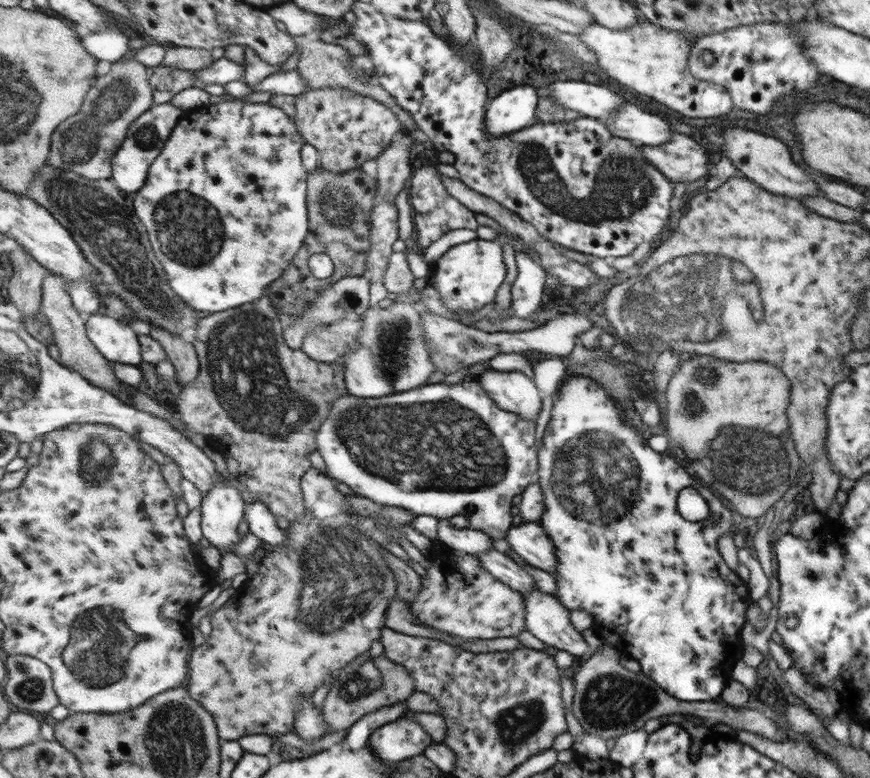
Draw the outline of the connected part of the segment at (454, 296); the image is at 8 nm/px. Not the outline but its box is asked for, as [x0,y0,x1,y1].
[432,238,506,318]

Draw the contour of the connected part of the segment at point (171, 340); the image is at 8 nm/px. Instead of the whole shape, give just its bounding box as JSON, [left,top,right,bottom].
[149,326,201,387]

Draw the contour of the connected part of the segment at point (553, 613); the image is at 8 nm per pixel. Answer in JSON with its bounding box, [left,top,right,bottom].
[523,590,588,657]

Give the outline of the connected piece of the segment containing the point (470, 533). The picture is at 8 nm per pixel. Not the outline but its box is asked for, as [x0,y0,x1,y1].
[436,518,493,555]

